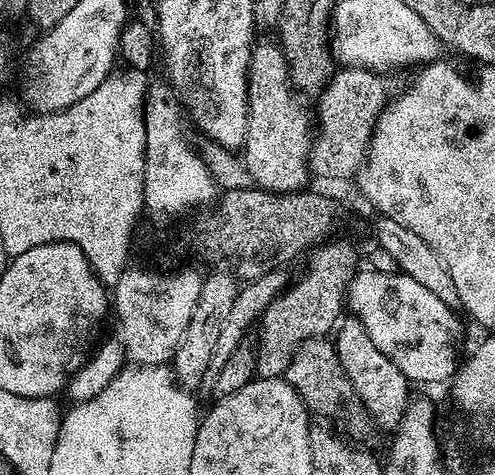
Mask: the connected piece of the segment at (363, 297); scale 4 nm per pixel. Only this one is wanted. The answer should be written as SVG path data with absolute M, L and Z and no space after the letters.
M365 269L355 273L346 288L346 305L349 312L364 323L364 331L368 331L372 343L404 371L407 381L423 381L426 385L449 382L457 373L460 361L458 340L462 337L462 325L455 310L446 305L444 299L436 299L428 287L416 283L407 273Z

